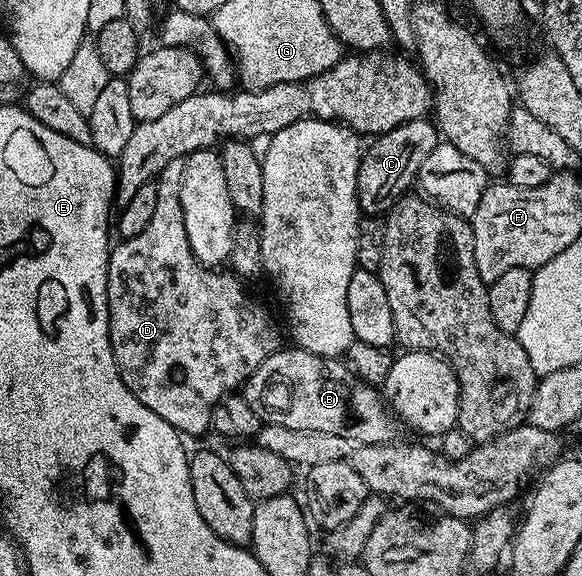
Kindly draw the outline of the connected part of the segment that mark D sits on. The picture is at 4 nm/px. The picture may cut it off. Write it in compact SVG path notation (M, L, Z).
M183 161L171 162L166 164L166 168L162 168L160 177L155 179L158 188L158 201L154 204L154 213L150 216L150 224L146 224L146 228L142 228L142 232L138 232L138 236L117 241L117 246L115 243L111 247L108 256L108 327L110 328L110 344L114 352L114 360L118 364L118 372L122 376L122 384L126 384L126 388L130 388L130 392L134 392L134 396L138 396L138 400L142 400L142 404L146 404L146 408L150 408L150 412L162 416L162 420L166 420L166 424L179 430L181 435L189 436L188 434L200 434L204 429L207 431L211 427L212 413L220 399L229 392L239 391L247 382L248 377L272 354L281 349L282 342L280 342L279 328L272 326L271 316L244 291L245 283L241 279L223 269L203 266L194 256L194 252L190 248L190 240L186 240L186 228L182 220L180 193L182 192L183 171Z

